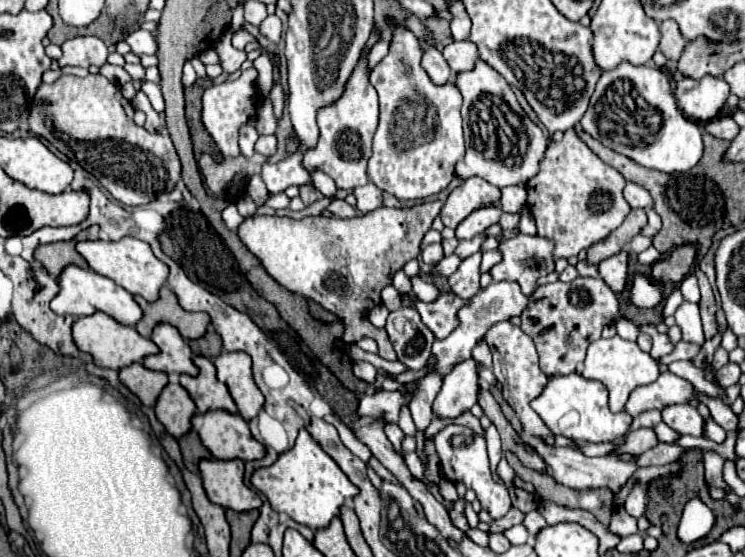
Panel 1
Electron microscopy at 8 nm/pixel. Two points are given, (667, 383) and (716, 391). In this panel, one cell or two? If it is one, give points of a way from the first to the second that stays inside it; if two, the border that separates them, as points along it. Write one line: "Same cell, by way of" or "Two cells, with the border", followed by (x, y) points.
Two cells, with the border (668, 371), (672, 371), (674, 374), (684, 377), (684, 380), (691, 382), (695, 389)

